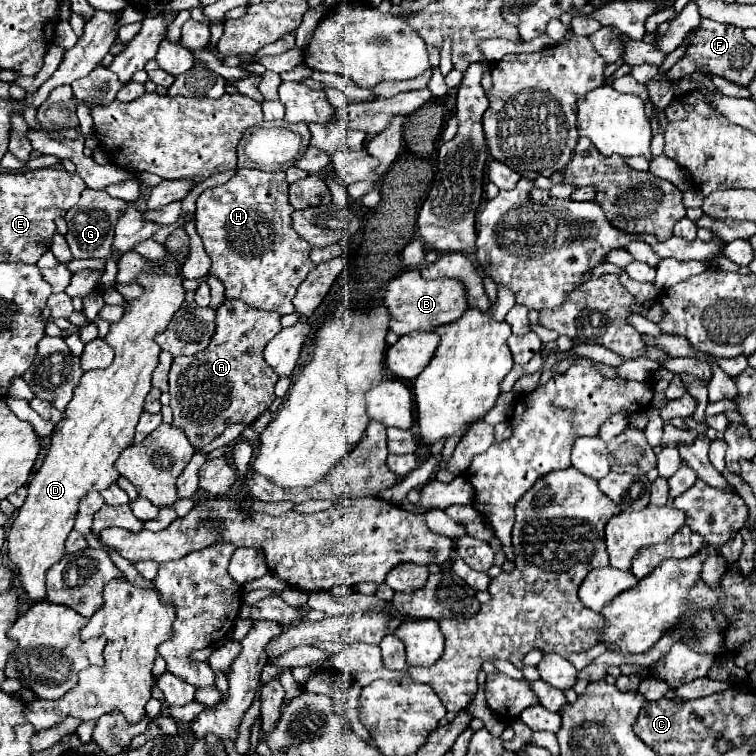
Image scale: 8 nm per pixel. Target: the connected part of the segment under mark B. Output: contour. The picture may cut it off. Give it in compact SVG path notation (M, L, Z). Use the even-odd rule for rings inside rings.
M405 271L403 275L395 277L387 291L385 291L385 305L391 311L389 329L395 331L399 337L407 335L411 331L433 331L439 325L451 323L459 319L467 309L467 297L465 287L455 279L435 279L425 281L419 271Z

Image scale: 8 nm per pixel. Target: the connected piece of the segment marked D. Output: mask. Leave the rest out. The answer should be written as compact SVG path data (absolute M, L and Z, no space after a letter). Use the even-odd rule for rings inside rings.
M169 249L163 259L147 259L145 261L147 267L143 271L139 271L139 275L137 275L137 283L145 289L145 293L133 301L127 301L123 317L117 323L111 323L109 333L103 337L115 351L113 363L107 369L89 371L83 375L79 387L75 389L71 403L65 409L67 417L61 423L57 423L57 433L51 437L51 447L45 457L45 463L35 473L33 481L29 483L29 495L25 499L25 505L19 509L17 519L13 521L13 527L9 529L7 541L9 541L9 559L17 567L17 575L21 579L25 591L29 593L31 601L39 601L45 597L45 573L51 565L55 565L63 557L65 539L75 525L79 499L91 491L103 491L117 481L117 469L113 467L113 463L119 457L119 453L133 443L135 425L139 421L139 415L143 413L145 395L151 389L151 375L159 363L161 347L155 343L153 337L167 329L171 317L185 301L185 293L187 293L183 287L185 277L181 275L181 265L185 261L187 261L187 253L173 255ZM169 261L177 263L177 269L179 269L177 275L165 273L165 265Z

